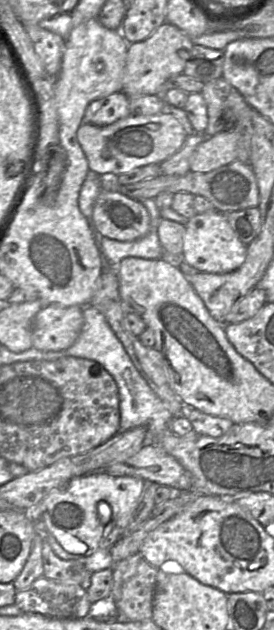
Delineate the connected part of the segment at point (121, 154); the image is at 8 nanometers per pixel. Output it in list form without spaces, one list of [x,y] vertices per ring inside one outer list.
[[[166,110],[151,116],[129,115],[103,127],[82,123],[77,130],[77,139],[89,170],[99,175],[121,175],[138,167],[161,164],[183,146],[187,137],[182,125]]]

